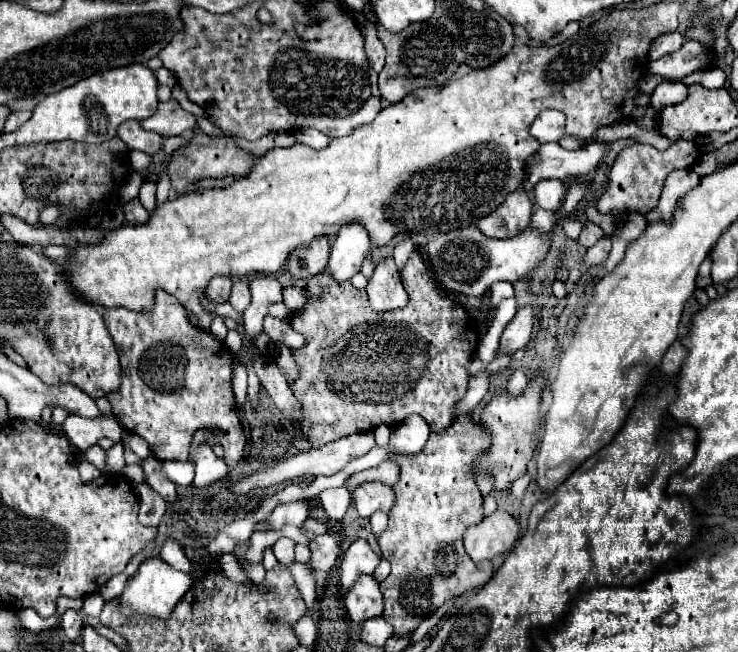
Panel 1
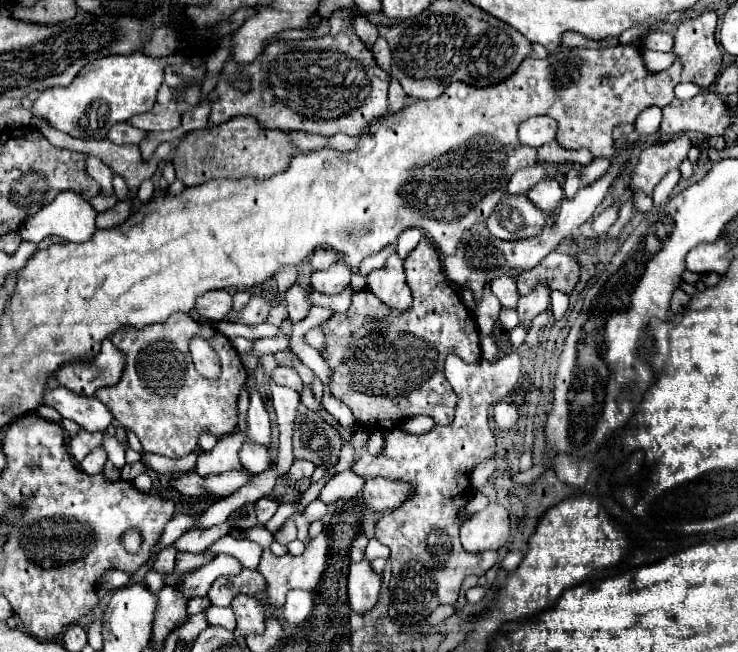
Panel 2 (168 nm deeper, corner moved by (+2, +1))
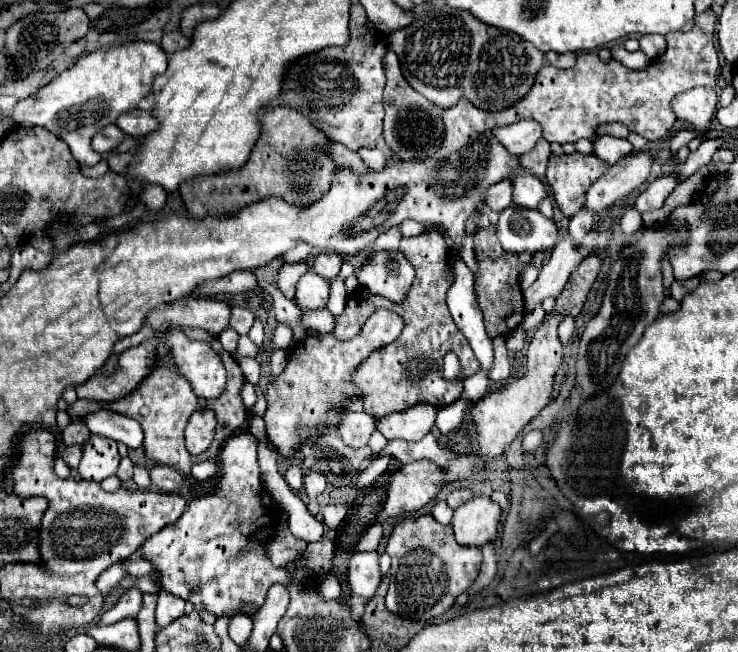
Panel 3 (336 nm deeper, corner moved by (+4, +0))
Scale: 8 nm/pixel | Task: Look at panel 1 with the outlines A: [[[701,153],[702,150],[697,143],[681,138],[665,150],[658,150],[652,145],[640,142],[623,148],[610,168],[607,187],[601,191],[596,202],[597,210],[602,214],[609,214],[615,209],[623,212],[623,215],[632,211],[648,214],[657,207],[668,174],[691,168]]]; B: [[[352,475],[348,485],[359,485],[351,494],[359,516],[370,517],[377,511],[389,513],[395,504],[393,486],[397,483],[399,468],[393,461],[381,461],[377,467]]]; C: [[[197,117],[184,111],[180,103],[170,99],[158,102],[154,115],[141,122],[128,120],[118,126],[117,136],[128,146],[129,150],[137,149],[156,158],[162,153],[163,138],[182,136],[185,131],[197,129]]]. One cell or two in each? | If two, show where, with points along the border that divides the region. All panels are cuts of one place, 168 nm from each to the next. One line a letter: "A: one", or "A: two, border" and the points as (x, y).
A: one
B: two, border (359, 485), (367, 480), (380, 480), (392, 487)
C: two, border (140, 122), (139, 124), (145, 130), (152, 130), (163, 137)

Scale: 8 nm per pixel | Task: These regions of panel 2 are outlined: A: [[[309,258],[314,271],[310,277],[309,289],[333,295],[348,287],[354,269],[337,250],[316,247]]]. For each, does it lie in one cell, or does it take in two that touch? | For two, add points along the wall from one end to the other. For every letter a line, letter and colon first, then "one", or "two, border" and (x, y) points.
A: two, border (340, 256), (325, 269), (314, 271)

